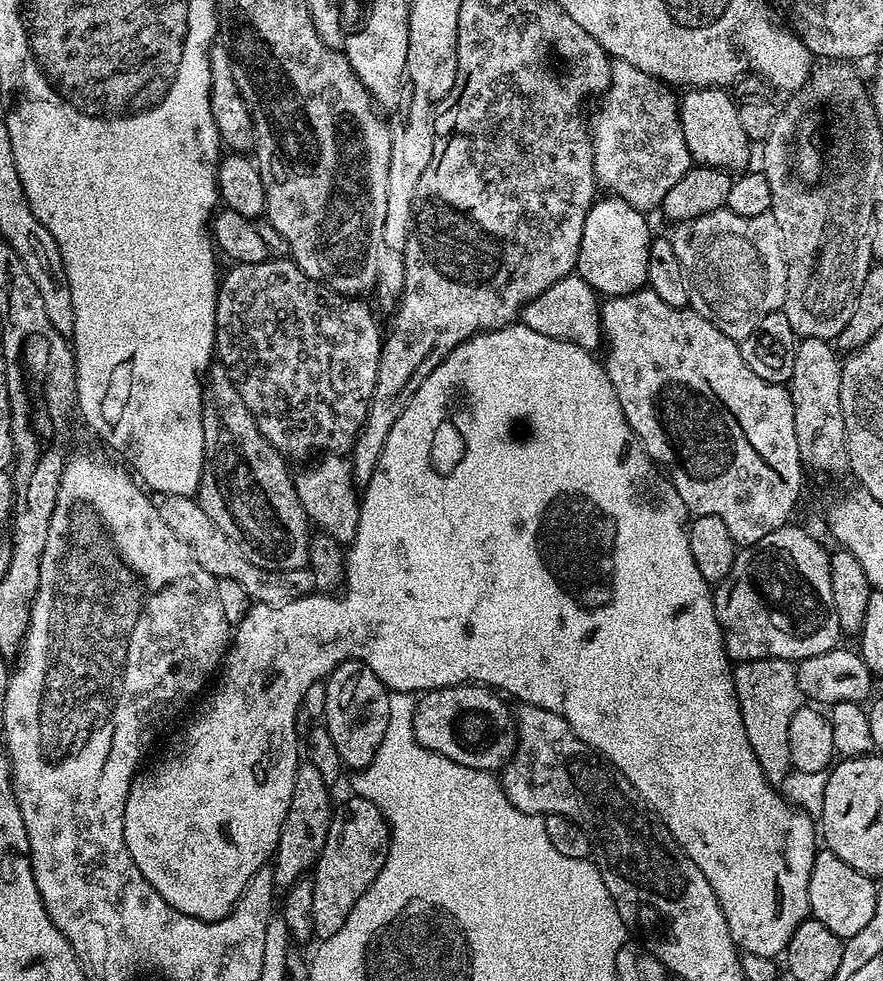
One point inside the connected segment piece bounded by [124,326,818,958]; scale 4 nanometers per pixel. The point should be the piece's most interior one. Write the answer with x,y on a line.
515,534

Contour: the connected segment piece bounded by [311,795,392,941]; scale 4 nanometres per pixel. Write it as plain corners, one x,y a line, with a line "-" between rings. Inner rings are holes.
353,795
332,814
330,830
326,830
326,846
322,846
320,857
311,873
314,882
314,914
312,931
321,941
338,933
346,923
355,903
361,898
370,882
378,878
378,870
386,862
392,834
386,818
366,798

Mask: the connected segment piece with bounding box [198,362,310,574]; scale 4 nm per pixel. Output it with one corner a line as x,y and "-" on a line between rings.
213,363
206,376
204,465
198,493
202,510
236,545
239,555
265,573
285,574
305,567
310,521
302,510
302,502
298,502
296,482
284,465
285,457
258,430
224,365

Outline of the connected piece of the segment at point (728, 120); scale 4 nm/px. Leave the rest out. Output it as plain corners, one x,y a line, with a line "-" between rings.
688,88
685,93
678,100
680,126
693,161
697,165
722,168
732,174
747,169
750,142
746,138
746,130
742,130
738,122
736,100
722,88

